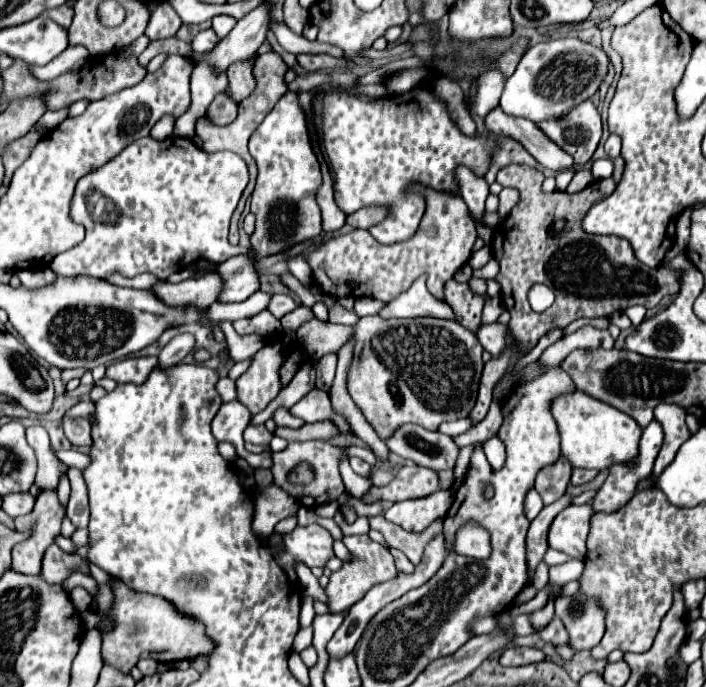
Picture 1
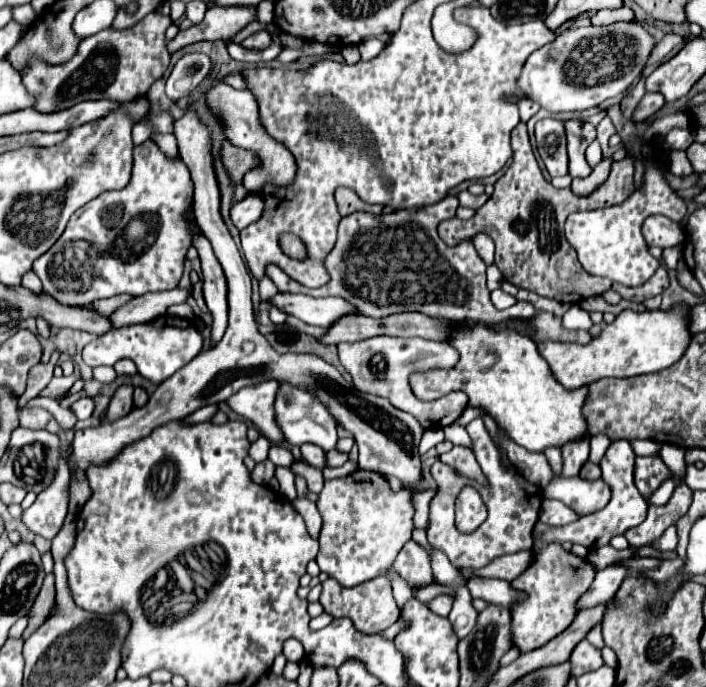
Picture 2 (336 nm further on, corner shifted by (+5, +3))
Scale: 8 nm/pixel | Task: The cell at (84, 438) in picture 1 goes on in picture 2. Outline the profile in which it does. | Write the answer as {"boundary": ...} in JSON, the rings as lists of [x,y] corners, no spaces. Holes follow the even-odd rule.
{"boundary":[[[82,397],[70,405],[70,411],[76,415],[76,419],[88,419],[94,411],[94,403],[90,397]]]}

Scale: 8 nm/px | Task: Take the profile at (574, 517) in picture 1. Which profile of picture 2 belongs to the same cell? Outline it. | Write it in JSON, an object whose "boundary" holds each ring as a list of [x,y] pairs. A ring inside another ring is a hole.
{"boundary":[[[554,477],[544,493],[550,499],[560,499],[578,515],[590,515],[594,511],[600,511],[610,501],[610,489],[602,479],[586,481],[582,477]]]}

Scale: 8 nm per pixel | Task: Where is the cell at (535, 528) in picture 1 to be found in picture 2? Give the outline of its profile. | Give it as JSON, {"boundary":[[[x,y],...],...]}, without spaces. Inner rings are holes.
{"boundary":[[[588,439],[582,441],[574,441],[574,443],[566,443],[562,447],[562,477],[574,477],[578,475],[578,471],[582,469],[582,465],[588,461]]]}

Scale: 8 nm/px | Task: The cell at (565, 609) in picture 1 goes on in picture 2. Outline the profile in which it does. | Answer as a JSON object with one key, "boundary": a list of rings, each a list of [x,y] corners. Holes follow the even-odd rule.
{"boundary":[[[610,565],[602,571],[596,571],[596,577],[590,585],[590,589],[578,599],[578,605],[576,605],[576,611],[582,611],[582,609],[592,609],[596,605],[604,605],[608,603],[614,593],[618,591],[622,579],[626,577],[628,569],[622,567],[622,565]]]}

